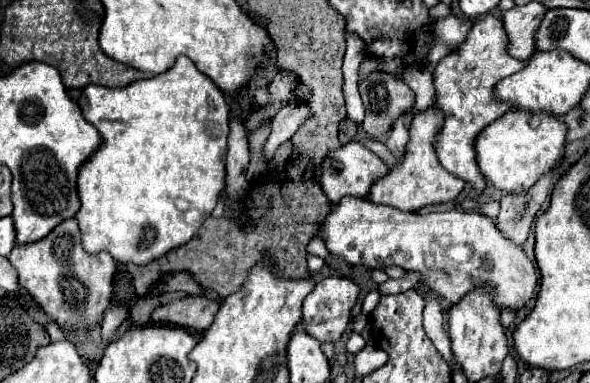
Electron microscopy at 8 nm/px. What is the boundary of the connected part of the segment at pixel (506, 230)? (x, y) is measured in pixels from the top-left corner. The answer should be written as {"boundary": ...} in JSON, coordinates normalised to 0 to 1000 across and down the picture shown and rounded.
{"boundary":[[[864,504],[847,520],[847,561],[841,593],[878,640],[888,640],[898,587],[915,535],[895,504]]]}

